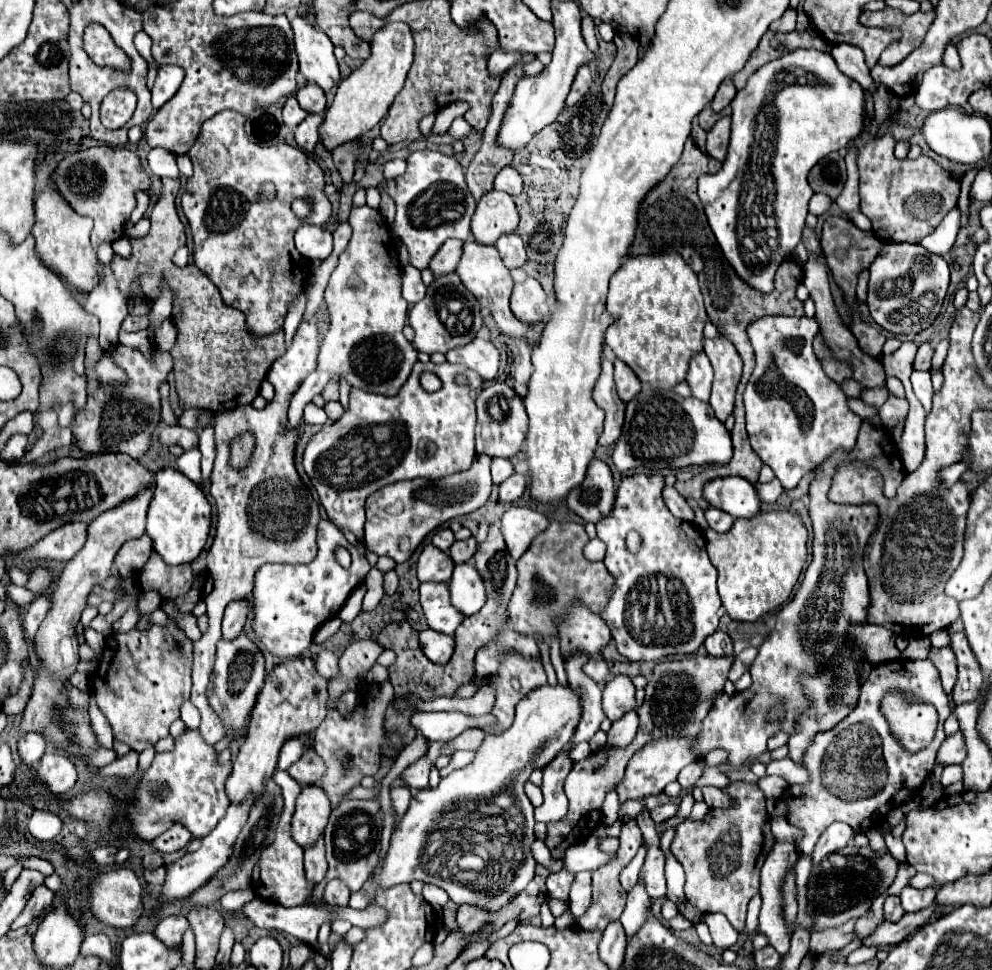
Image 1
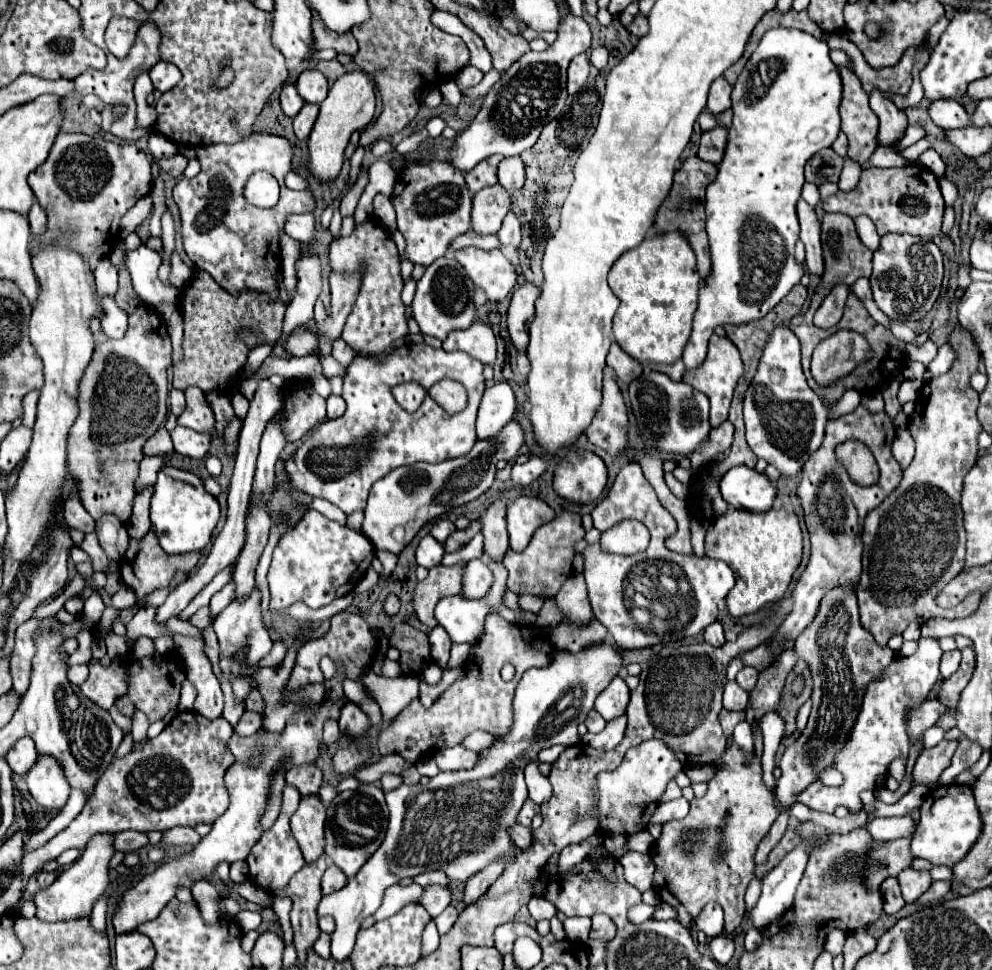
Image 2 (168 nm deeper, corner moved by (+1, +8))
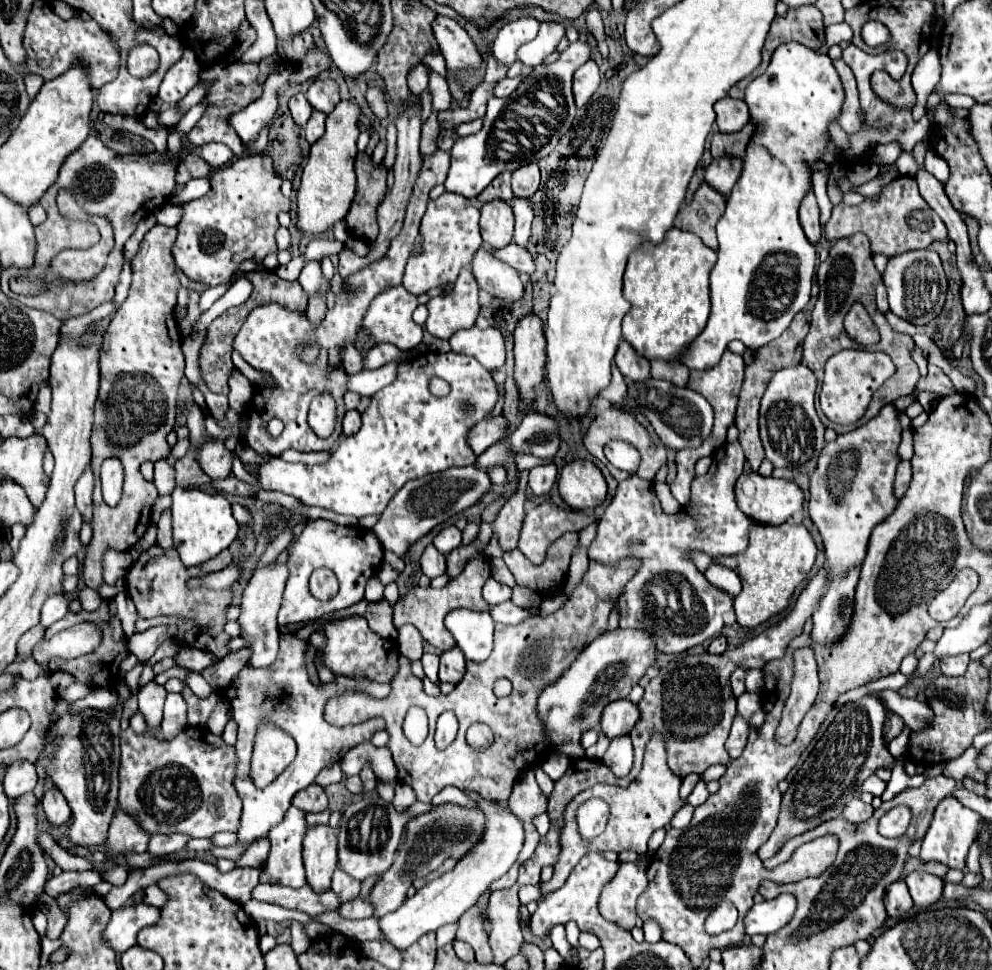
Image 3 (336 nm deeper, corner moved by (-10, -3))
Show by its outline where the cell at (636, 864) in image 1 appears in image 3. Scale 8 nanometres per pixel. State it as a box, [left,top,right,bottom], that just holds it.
[671,803,693,829]

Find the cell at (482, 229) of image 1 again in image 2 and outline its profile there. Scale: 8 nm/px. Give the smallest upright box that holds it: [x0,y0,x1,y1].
[472,184,510,236]

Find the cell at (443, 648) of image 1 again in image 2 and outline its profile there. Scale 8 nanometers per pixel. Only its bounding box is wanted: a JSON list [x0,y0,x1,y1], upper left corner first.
[428,626,452,668]

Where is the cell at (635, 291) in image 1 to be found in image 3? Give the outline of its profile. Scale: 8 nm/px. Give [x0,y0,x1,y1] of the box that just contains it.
[623,227,717,361]

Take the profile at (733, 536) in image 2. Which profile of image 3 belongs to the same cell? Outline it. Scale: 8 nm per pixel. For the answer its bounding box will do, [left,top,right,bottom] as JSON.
[713,523,817,627]

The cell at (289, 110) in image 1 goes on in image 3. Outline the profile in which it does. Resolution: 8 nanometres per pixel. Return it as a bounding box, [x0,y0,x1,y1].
[289,93,313,125]

